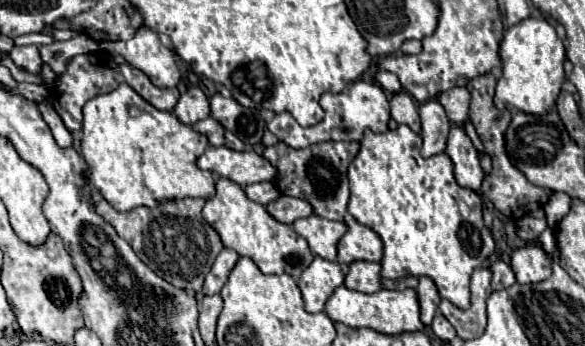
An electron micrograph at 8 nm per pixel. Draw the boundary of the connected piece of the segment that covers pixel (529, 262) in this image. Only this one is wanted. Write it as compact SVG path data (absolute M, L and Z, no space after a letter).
M525 245L513 251L511 267L519 283L539 283L551 275L551 255L539 245Z

